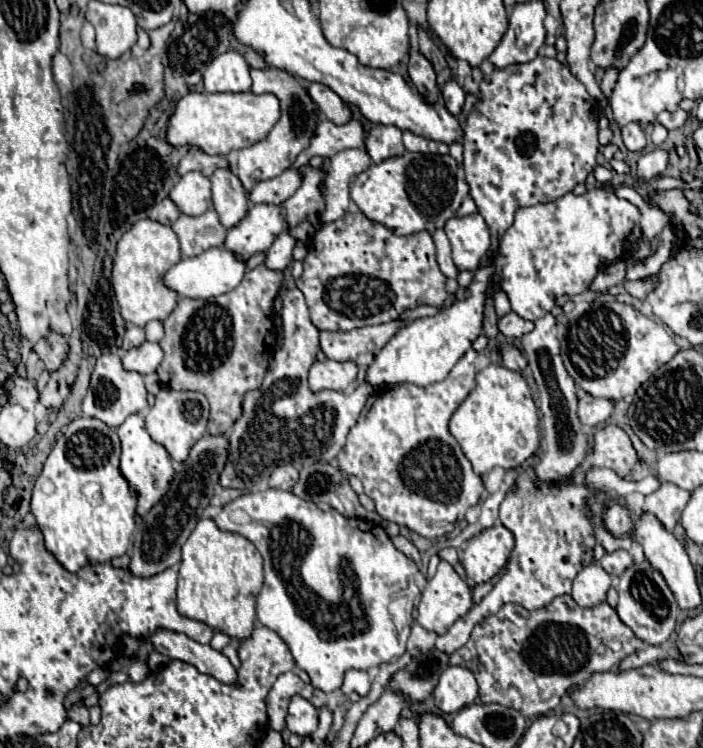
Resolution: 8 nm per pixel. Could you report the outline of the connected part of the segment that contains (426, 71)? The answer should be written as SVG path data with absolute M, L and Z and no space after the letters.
M420 53L410 55L408 75L410 75L416 91L426 99L426 103L438 103L440 101L440 89L436 85L436 73L434 73L432 65Z

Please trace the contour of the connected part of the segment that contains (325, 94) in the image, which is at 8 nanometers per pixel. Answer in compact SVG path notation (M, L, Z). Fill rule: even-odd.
M310 83L308 91L312 95L312 99L318 103L320 111L334 123L334 125L346 125L352 119L352 111L348 109L348 105L328 87L320 85L320 83Z

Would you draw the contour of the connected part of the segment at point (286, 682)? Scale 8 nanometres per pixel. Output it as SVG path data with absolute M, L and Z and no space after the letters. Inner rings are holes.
M294 671L282 673L276 683L272 685L272 689L266 695L266 705L268 705L268 717L270 717L270 727L274 731L282 731L286 725L286 711L288 711L288 703L290 697L294 693L304 695L306 699L312 697L312 685L304 683Z

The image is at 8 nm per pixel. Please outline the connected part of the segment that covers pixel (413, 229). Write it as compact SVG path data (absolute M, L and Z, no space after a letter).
M404 153L402 157L390 157L370 169L362 171L350 185L350 197L358 209L386 227L392 227L398 235L412 235L418 231L442 229L452 219L468 195L468 185L458 187L458 167L450 155L424 155Z

